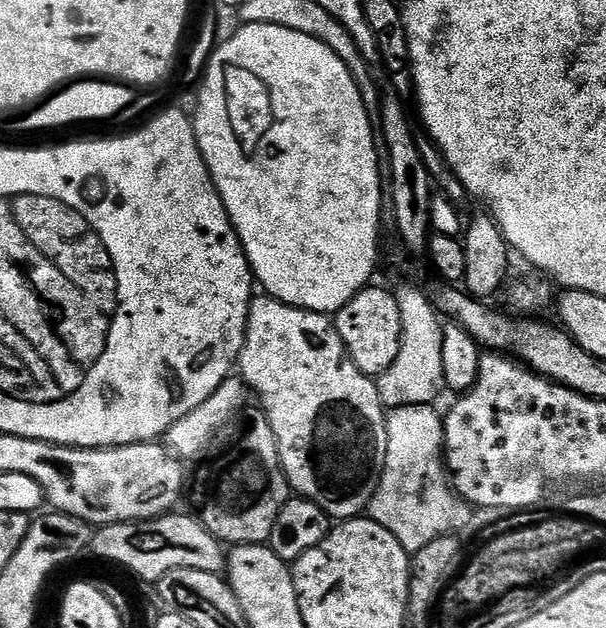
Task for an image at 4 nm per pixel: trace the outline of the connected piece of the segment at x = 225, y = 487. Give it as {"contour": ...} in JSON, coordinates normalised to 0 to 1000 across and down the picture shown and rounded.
{"contour":[[[409,653],[376,680],[378,705],[365,731],[353,742],[335,744],[318,768],[325,830],[333,831],[360,863],[384,869],[442,865],[447,841],[454,841],[454,822],[460,822],[467,803],[480,791],[480,775],[464,742],[454,688],[436,653]]]}

